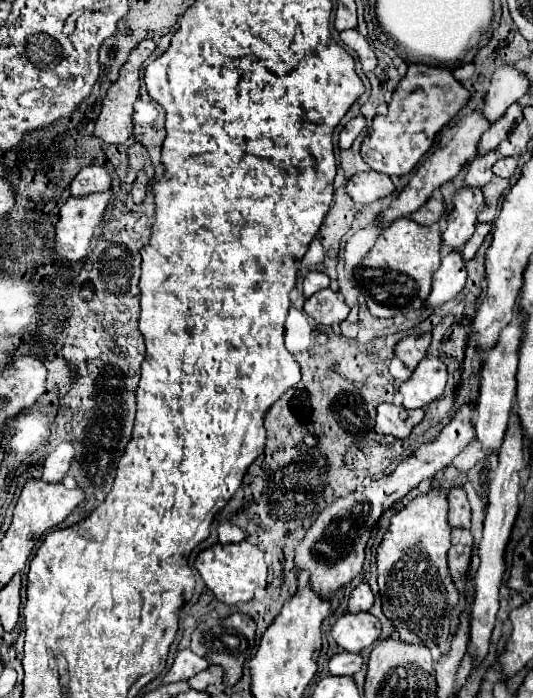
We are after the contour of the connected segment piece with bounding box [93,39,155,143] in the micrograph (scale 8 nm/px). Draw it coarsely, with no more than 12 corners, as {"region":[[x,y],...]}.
{"region":[[143,39],[109,87],[93,135],[125,143],[133,133],[139,71],[153,53]]}

